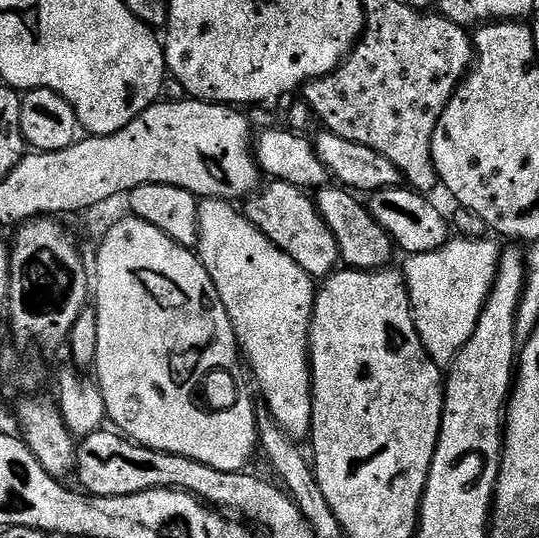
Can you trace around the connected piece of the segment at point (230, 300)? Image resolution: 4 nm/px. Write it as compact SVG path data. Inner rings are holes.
M205 198L199 202L199 235L197 245L199 263L203 265L205 272L209 272L209 276L217 288L217 296L221 296L221 304L225 304L225 312L229 312L229 320L233 324L235 339L239 341L239 349L245 355L245 362L253 375L254 385L257 387L257 390L257 385L259 385L259 390L263 393L262 401L272 414L273 420L290 438L294 440L306 439L311 432L311 317L315 307L317 286L305 272L305 268L301 268L301 264L297 264L297 260L293 260L293 256L285 256L285 252L281 252L281 248L277 248L277 244L273 244L273 240L269 240L269 236L265 236L265 232L258 230L248 220L246 213L242 209L234 210L231 206L234 205L225 198Z

